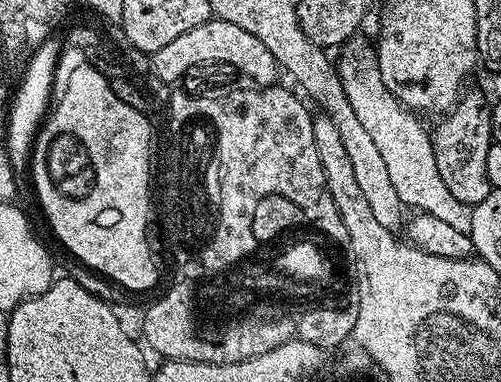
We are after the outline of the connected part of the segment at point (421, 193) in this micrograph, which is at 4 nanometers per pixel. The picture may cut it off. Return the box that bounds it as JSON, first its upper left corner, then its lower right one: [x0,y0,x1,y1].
[336,34,471,233]

